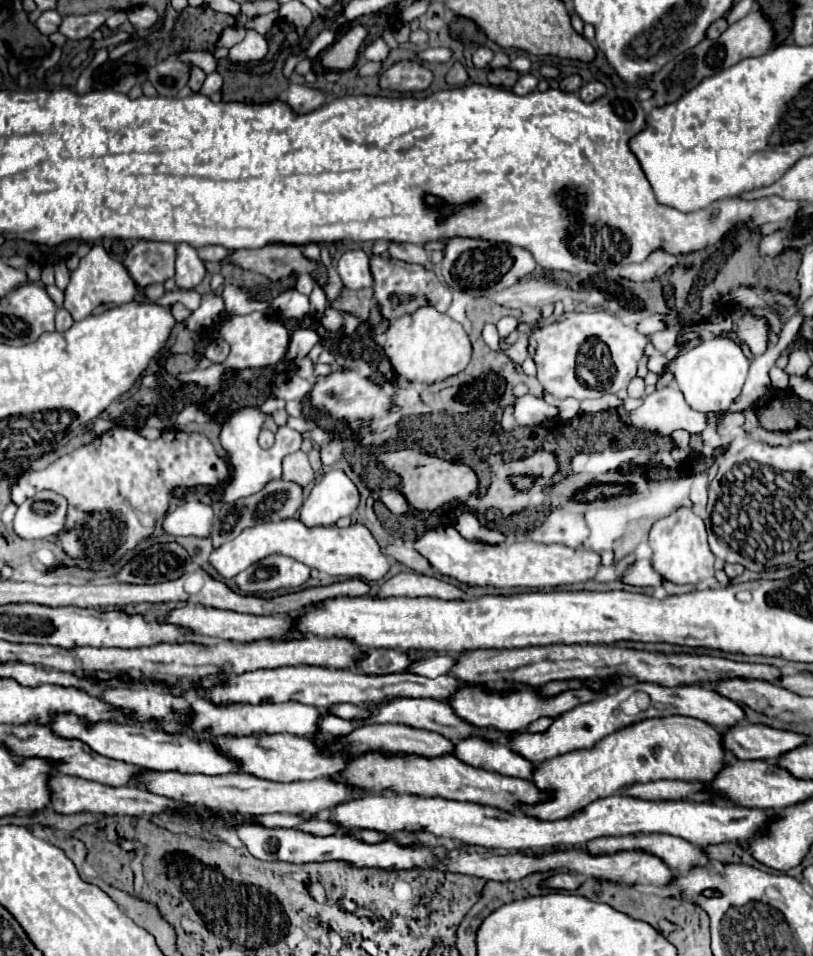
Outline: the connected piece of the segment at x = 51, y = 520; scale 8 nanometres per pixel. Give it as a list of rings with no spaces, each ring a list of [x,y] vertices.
[[[43,490],[17,508],[13,530],[21,538],[51,538],[63,530],[63,520],[67,520],[67,500]]]

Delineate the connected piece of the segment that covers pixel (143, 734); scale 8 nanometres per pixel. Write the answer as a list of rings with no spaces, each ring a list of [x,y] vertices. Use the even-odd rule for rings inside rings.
[[[55,716],[55,724],[49,724],[49,728],[59,732],[59,736],[67,736],[67,740],[83,740],[83,744],[101,756],[149,770],[177,770],[189,774],[227,774],[239,770],[239,764],[219,754],[211,742],[199,742],[187,734],[165,734],[147,724],[111,724],[111,720],[107,720],[107,724],[91,724],[91,728],[87,728],[79,716]]]

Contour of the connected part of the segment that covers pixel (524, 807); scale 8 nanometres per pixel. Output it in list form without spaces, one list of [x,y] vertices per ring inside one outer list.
[[[685,716],[641,720],[603,738],[589,750],[575,750],[537,764],[535,776],[529,780],[539,792],[551,792],[551,798],[539,804],[519,804],[519,810],[537,820],[559,820],[585,808],[593,800],[625,792],[639,782],[711,780],[725,764],[723,756],[725,750],[721,748],[719,732],[701,720]]]

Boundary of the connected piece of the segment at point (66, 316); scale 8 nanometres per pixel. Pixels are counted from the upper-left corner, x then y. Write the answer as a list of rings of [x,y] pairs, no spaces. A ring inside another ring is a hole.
[[[61,308],[61,310],[57,312],[55,324],[57,324],[57,330],[59,330],[59,332],[65,332],[67,328],[71,328],[71,324],[73,324],[73,318],[71,318],[71,314],[69,314],[65,308]]]

